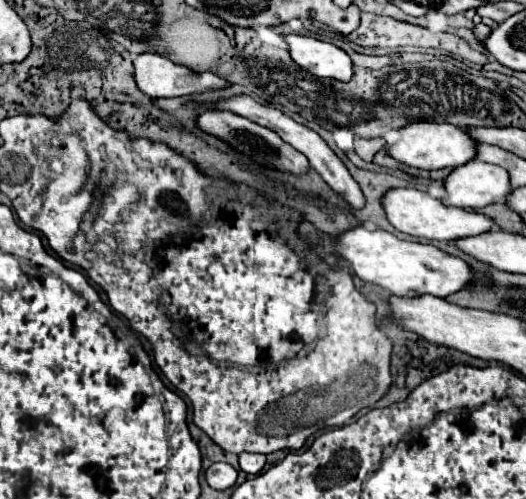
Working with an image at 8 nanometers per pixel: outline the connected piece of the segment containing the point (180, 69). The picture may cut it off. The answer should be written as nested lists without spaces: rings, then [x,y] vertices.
[[[142,53],[134,59],[134,67],[136,67],[136,83],[140,87],[142,93],[146,93],[152,99],[162,99],[162,97],[182,97],[182,95],[198,95],[198,93],[206,93],[212,89],[226,89],[228,83],[224,79],[220,79],[214,73],[196,73],[184,65],[172,63],[170,59],[158,55],[158,53]]]

